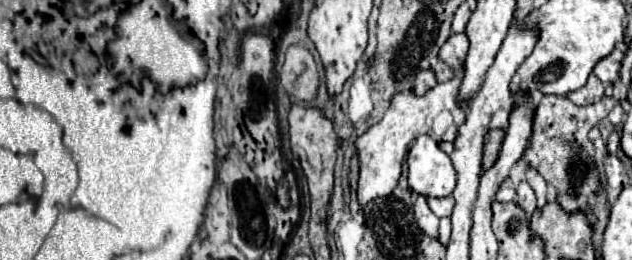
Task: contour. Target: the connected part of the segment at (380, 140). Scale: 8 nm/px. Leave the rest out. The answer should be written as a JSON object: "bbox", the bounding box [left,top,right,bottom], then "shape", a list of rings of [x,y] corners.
{"bbox":[355,71,467,205],"shape":[[[463,71],[455,73],[455,77],[447,83],[435,85],[427,95],[417,97],[413,91],[401,91],[391,99],[391,107],[387,109],[385,117],[369,127],[361,137],[357,137],[355,147],[359,155],[359,187],[357,187],[357,199],[361,205],[367,205],[369,201],[377,197],[387,197],[397,187],[397,181],[401,177],[401,165],[407,157],[409,145],[417,135],[431,135],[435,141],[451,141],[455,139],[455,131],[459,123],[465,119],[467,107],[457,105],[457,91],[459,83],[463,79]]]}

